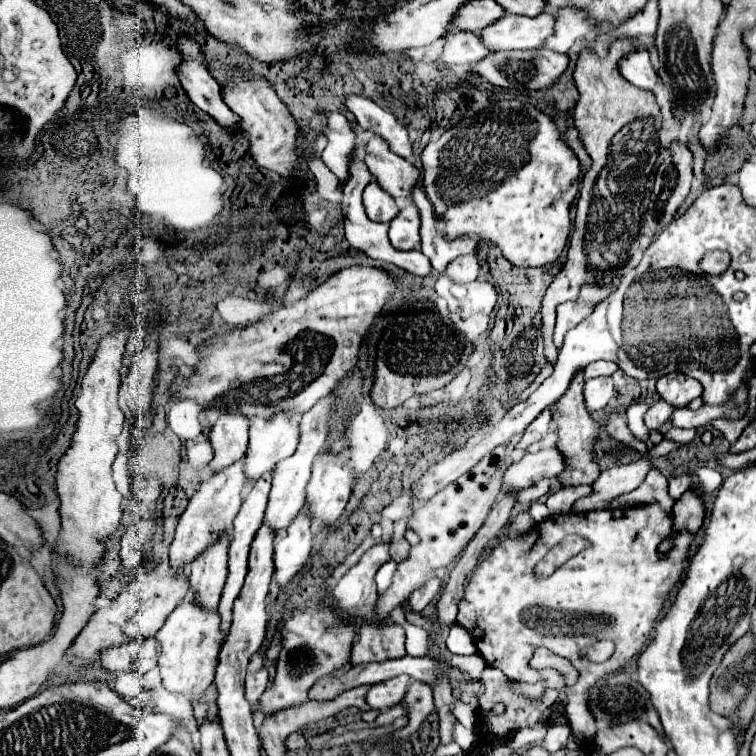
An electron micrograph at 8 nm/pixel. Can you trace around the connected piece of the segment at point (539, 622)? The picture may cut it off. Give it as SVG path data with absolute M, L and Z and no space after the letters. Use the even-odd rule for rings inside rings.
M658 505L550 515L546 521L534 525L528 533L516 539L508 537L500 541L480 561L474 575L468 579L464 587L464 597L458 603L456 623L470 633L478 653L490 667L500 669L510 679L516 679L522 683L542 683L546 689L560 691L566 699L566 717L570 721L574 735L586 741L596 731L596 721L586 707L586 691L598 681L598 677L604 677L606 673L612 673L624 667L640 649L646 647L668 593L672 591L676 581L682 577L684 561L688 557L688 549L694 537L688 531L678 533L676 537L672 537L674 539L672 551L668 555L658 555L658 543L666 537L672 537L672 515L662 511ZM568 535L580 535L588 539L590 547L582 549L576 557L568 559L550 577L536 577L534 575L536 563L548 553L550 547L558 545ZM598 639L612 639L616 643L614 655L608 661L598 665L582 661L580 649ZM538 647L546 647L552 653L572 661L572 665L580 671L578 683L572 687L566 687L562 675L554 669L532 671L528 663Z

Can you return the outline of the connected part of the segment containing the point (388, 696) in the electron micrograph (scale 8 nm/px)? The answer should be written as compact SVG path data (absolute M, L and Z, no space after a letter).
M398 675L394 679L386 679L382 683L372 685L366 693L366 703L378 711L386 711L394 707L404 697L408 689L408 679L410 679L408 675Z

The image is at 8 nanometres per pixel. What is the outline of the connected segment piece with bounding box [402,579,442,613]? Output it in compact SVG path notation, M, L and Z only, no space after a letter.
M430 579L422 589L414 591L414 595L408 599L408 605L402 607L402 611L414 611L414 613L420 613L440 591L442 587L442 581L440 579Z

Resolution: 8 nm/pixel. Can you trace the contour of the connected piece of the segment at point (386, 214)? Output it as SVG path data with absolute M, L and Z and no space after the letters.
M370 181L364 189L364 207L370 221L376 223L390 223L394 215L398 215L398 205L376 181Z

